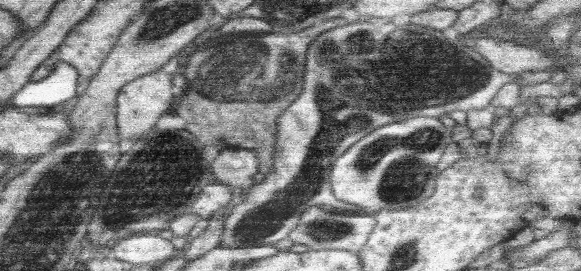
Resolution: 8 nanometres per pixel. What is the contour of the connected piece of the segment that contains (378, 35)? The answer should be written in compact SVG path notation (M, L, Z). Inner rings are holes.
M367 19L363 23L347 23L341 24L338 28L327 30L320 33L310 44L304 57L305 75L304 86L302 92L297 96L297 99L285 109L278 117L276 124L276 134L274 135L274 153L272 156L272 164L274 169L266 174L263 182L252 185L245 189L246 197L242 203L237 204L233 210L226 213L224 220L224 228L218 245L220 247L241 247L252 248L257 246L271 245L288 237L298 223L301 214L311 208L313 205L331 205L336 201L336 197L329 183L329 174L331 173L332 165L335 159L343 155L353 145L365 137L367 133L375 131L383 125L395 123L397 121L405 121L411 117L435 117L439 118L443 115L448 115L452 111L469 111L470 109L484 108L494 97L503 85L512 82L513 77L497 69L493 69L491 64L475 49L462 41L453 41L445 37L443 32L423 25L395 25L392 19Z

